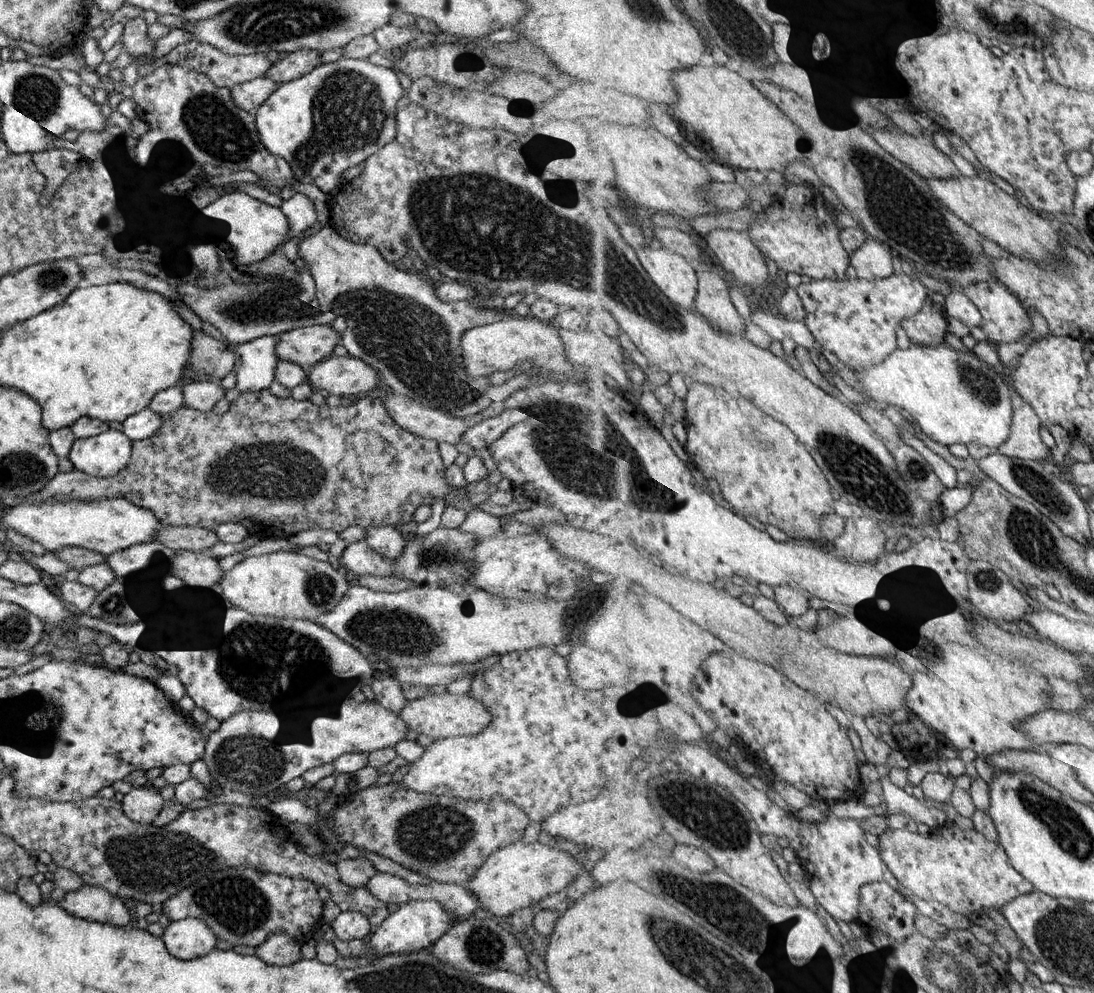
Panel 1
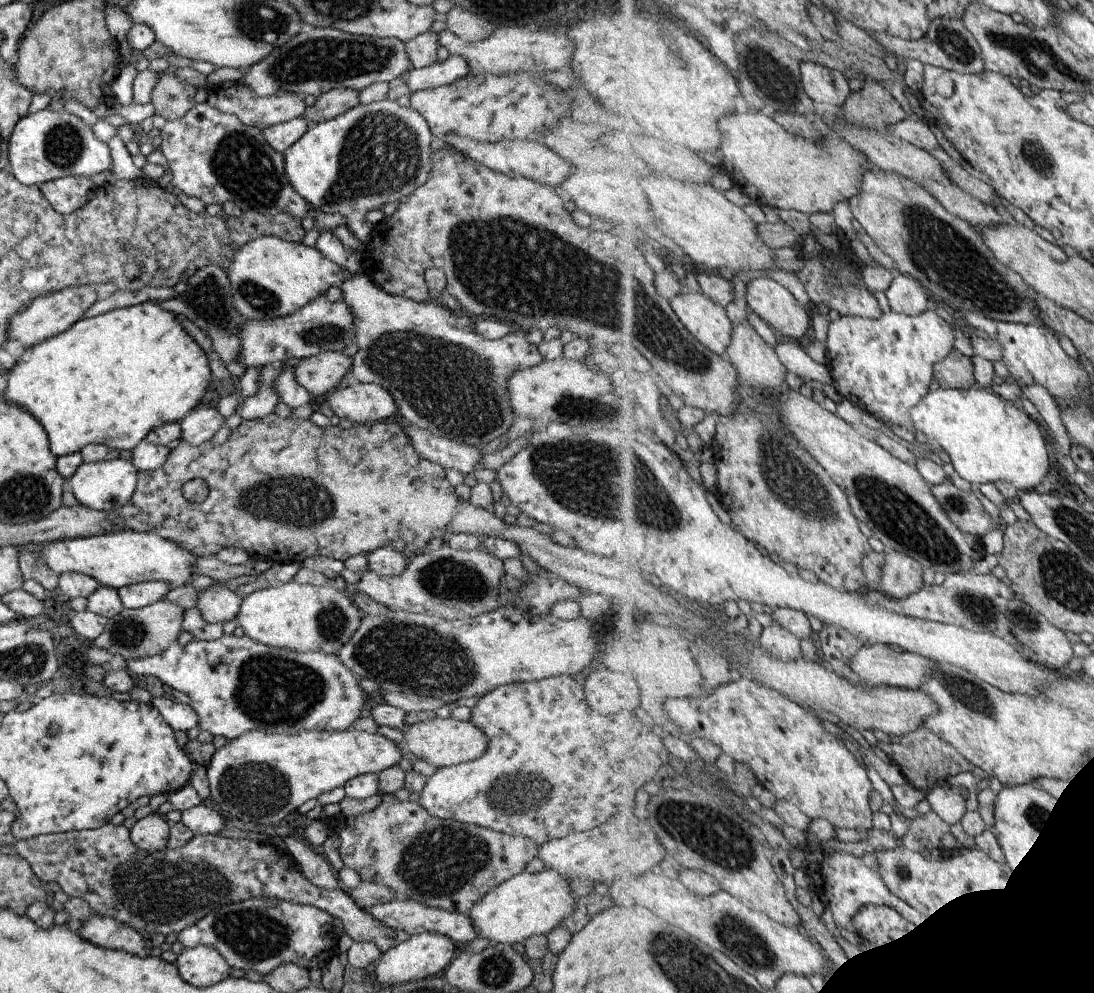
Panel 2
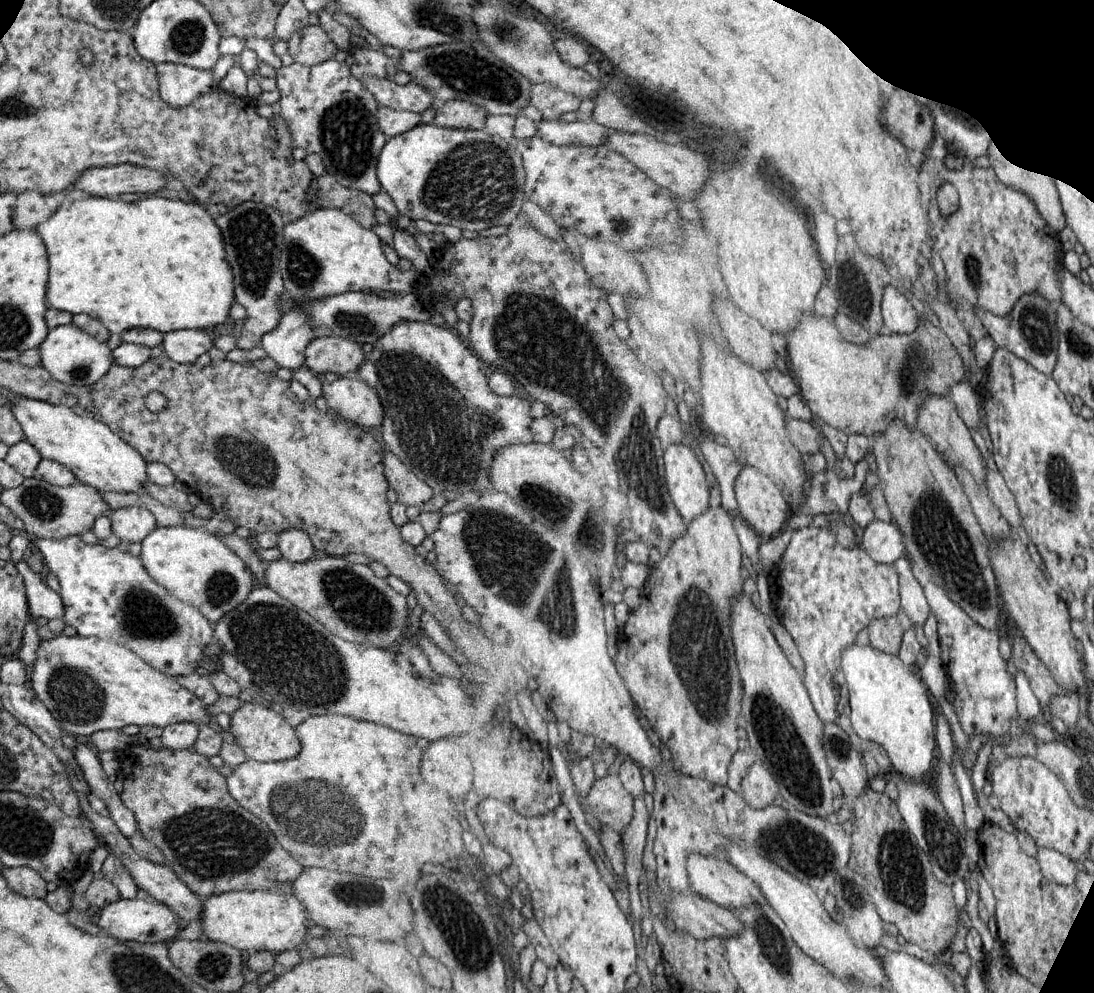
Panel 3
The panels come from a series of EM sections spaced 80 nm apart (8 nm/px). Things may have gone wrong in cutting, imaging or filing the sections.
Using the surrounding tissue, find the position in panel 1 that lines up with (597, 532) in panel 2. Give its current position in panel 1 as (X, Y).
(593, 507)

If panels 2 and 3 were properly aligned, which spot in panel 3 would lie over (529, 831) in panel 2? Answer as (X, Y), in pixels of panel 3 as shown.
(304, 854)

